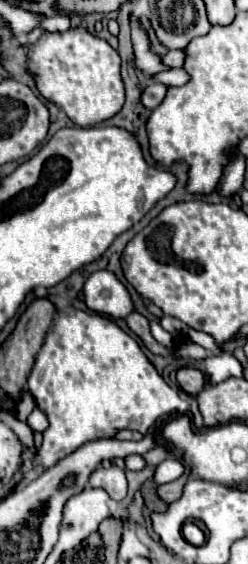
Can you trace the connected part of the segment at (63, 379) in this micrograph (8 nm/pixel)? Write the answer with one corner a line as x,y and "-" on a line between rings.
76,310
76,314
70,316
60,314
54,320
28,376
28,388
34,394
38,408
44,410
50,420
50,426
44,432
44,444
36,452
36,464
44,470
56,466
82,444
96,438
110,438
120,428
148,434
164,414
176,412
180,404
178,392
162,380
132,336
128,336
114,320
84,310

